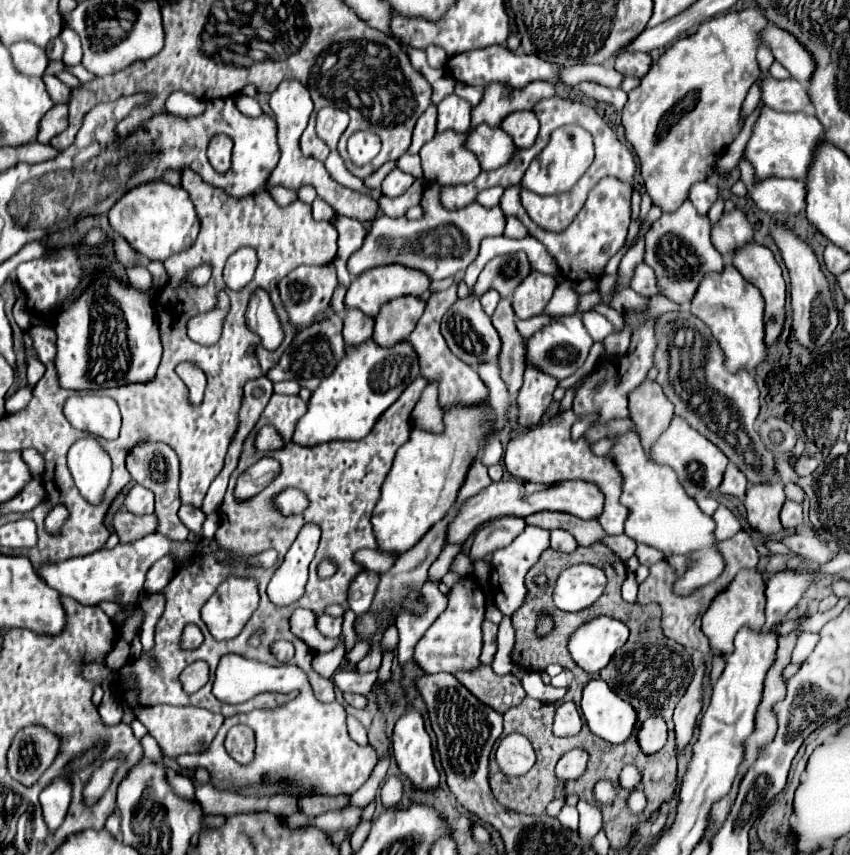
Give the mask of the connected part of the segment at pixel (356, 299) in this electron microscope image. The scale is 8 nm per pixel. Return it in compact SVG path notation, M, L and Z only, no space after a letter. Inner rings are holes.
M390 263L390 265L384 265L384 267L372 267L372 269L364 271L364 275L358 275L356 279L352 279L352 283L346 291L346 307L356 307L362 313L374 317L382 303L386 303L394 297L400 297L400 295L410 295L410 293L422 295L428 287L430 287L430 279L420 269L406 267L406 265L400 265L400 263Z

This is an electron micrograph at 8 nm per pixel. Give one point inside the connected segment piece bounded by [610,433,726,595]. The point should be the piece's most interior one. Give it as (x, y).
(661, 515)

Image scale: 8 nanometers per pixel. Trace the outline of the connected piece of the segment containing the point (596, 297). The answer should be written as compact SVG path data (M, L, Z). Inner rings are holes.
M598 289L590 291L590 293L582 293L582 295L578 295L578 313L576 315L592 311L596 305L602 305L602 303L604 303L604 299Z

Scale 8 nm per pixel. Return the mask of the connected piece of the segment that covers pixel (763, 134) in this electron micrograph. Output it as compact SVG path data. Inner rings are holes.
M764 105L744 149L744 159L754 169L754 183L764 183L770 177L790 177L802 181L808 171L808 163L812 161L812 151L822 137L824 127L814 115L780 113Z

